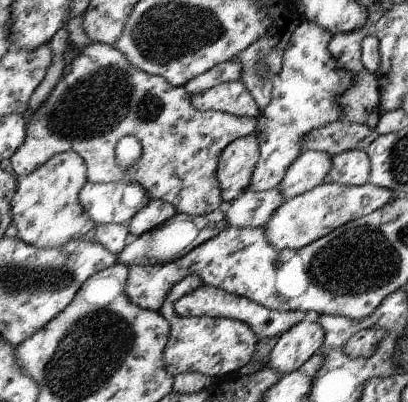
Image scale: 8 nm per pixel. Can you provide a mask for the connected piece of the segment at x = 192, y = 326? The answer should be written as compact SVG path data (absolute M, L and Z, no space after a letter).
M197 275L185 277L169 292L164 307L158 311L171 325L170 340L164 352L164 362L173 376L189 371L203 373L214 380L235 376L236 371L238 372L253 359L259 339L251 327L241 319L211 316L181 317L176 312L177 301L203 285Z

